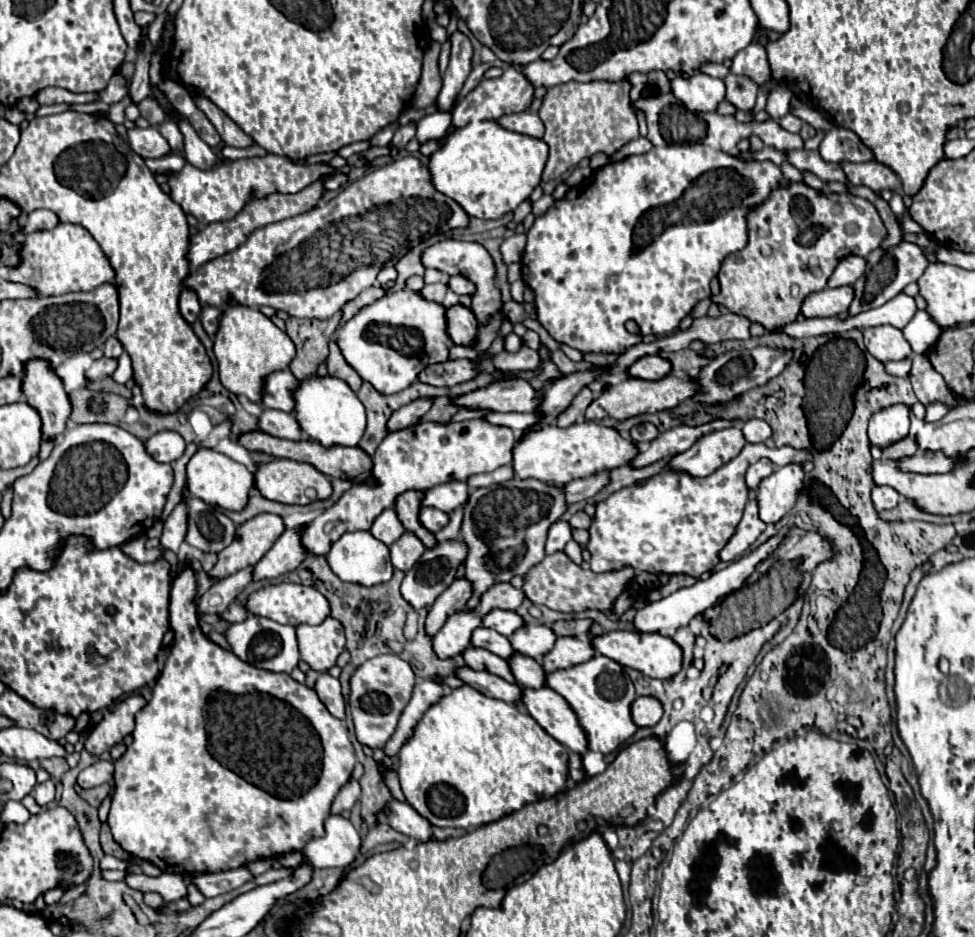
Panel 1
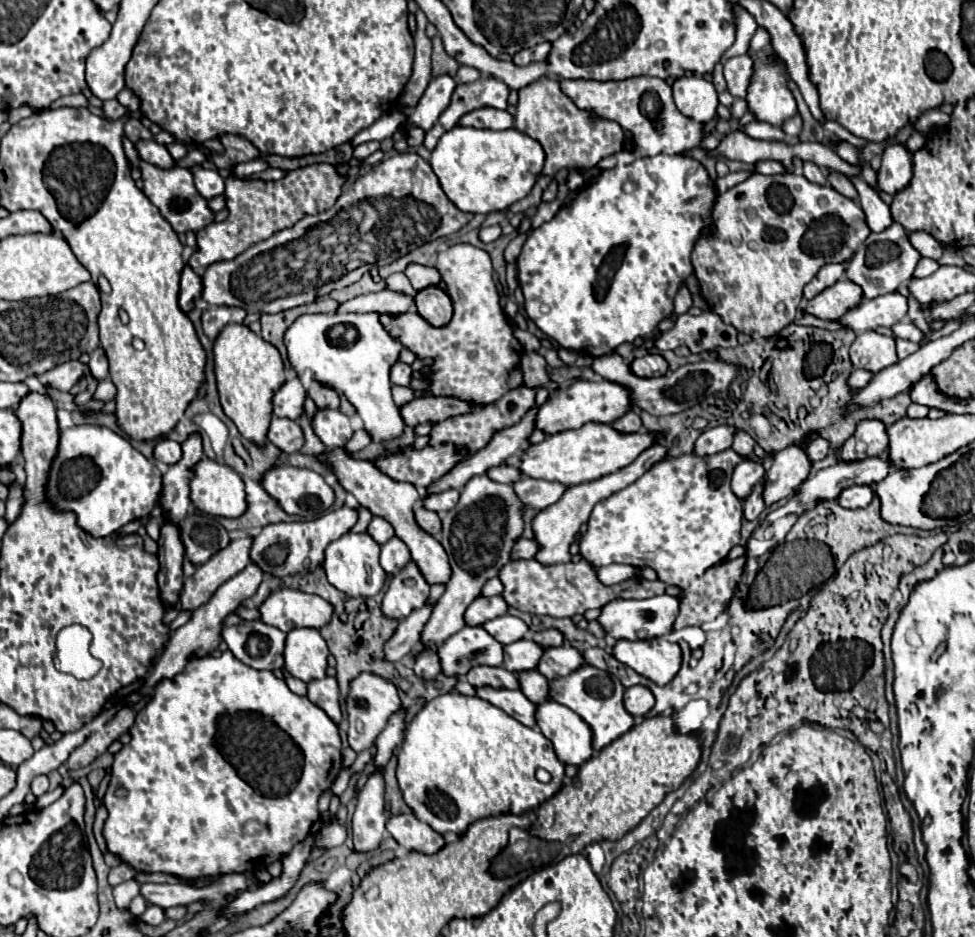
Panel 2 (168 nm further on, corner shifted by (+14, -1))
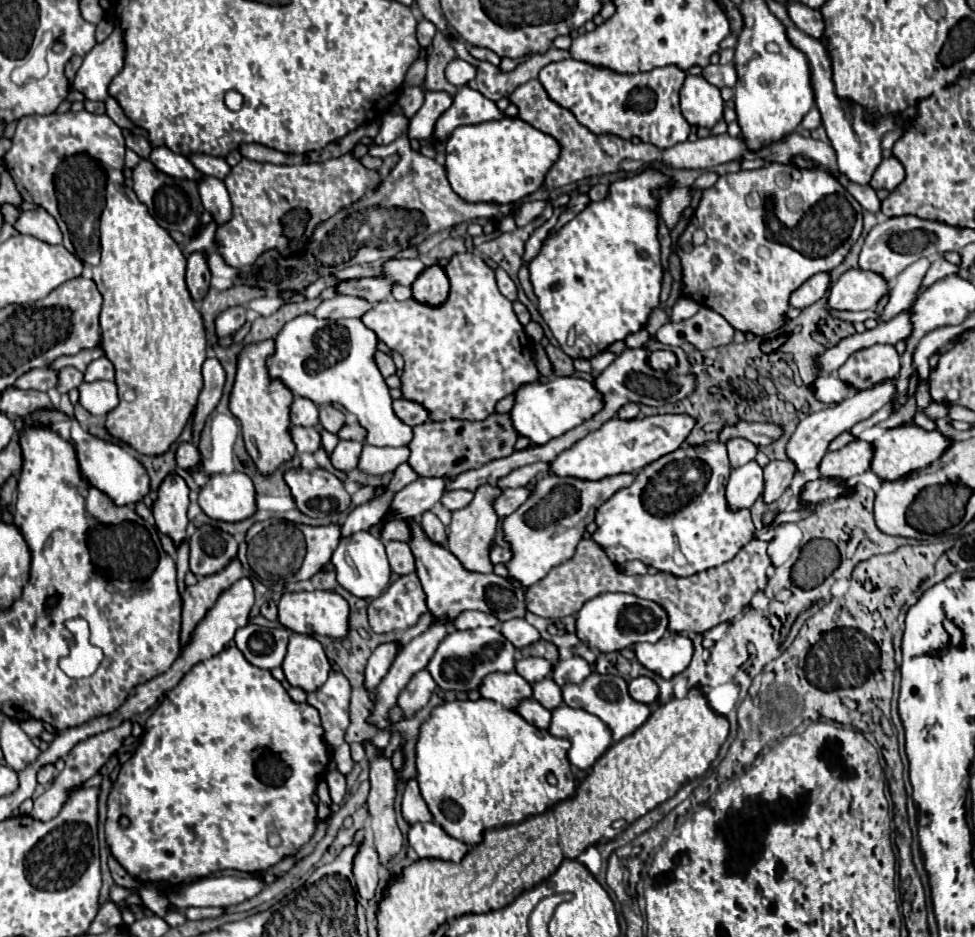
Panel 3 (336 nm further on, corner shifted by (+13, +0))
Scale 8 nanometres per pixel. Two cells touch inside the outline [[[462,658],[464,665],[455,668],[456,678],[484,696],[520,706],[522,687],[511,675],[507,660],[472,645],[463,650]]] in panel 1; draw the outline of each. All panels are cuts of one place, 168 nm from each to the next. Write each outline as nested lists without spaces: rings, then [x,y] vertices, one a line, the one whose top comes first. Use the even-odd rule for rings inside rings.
[[[470,645],[463,650],[462,658],[464,665],[473,668],[473,670],[489,671],[501,676],[506,682],[516,683],[515,677],[511,675],[507,660],[496,656],[493,652]]]
[[[467,665],[455,668],[454,675],[484,696],[520,706],[522,687],[518,683],[506,682],[504,678],[492,672],[473,670]]]

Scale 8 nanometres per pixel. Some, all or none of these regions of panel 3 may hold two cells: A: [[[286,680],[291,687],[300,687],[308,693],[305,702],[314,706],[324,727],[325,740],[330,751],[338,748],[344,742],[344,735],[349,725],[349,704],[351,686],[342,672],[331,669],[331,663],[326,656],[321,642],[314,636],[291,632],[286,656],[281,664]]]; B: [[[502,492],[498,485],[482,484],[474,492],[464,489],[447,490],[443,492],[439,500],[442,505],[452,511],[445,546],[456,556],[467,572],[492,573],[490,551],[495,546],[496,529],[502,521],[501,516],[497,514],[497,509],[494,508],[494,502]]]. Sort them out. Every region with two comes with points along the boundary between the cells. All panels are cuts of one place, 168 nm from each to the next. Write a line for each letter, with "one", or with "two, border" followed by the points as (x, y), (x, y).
A: two, border (331, 669), (325, 681), (308, 693)
B: two, border (473, 492), (468, 503), (452, 511)

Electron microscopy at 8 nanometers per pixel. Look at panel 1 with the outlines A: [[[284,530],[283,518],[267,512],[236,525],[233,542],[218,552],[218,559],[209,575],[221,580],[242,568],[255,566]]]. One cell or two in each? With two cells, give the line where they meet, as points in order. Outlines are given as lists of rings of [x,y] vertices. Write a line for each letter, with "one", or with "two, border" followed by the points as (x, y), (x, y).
A: one

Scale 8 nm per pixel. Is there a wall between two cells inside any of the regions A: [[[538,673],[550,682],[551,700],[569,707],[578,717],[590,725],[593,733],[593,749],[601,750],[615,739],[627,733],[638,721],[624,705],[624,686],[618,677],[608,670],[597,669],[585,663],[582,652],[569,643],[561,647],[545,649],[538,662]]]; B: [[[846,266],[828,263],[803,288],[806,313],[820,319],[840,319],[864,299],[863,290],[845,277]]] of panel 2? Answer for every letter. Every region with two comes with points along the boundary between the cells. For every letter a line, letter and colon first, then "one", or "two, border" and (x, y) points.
A: two, border (585, 664), (567, 674), (550, 682)
B: two, border (844, 277), (841, 277), (815, 296), (804, 301)

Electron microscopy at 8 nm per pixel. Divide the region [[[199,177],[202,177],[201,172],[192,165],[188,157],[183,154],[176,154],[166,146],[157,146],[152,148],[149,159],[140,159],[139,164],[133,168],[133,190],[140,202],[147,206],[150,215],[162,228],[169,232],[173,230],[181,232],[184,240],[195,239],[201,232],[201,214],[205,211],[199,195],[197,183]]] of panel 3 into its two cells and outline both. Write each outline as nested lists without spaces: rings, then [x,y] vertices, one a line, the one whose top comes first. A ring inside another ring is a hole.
[[[166,146],[153,147],[149,159],[159,172],[164,172],[168,176],[193,178],[196,181],[202,177],[201,172],[192,165],[188,157],[176,154]]]
[[[140,159],[139,164],[133,168],[133,190],[140,199],[142,204],[145,204],[150,212],[150,215],[153,216],[154,220],[168,230],[172,232],[176,230],[183,234],[184,240],[195,239],[196,236],[201,232],[201,214],[205,211],[205,208],[202,207],[201,199],[199,195],[198,183],[193,178],[187,177],[172,177],[164,172],[159,172],[158,168],[154,167],[154,164],[150,162],[150,159]]]

